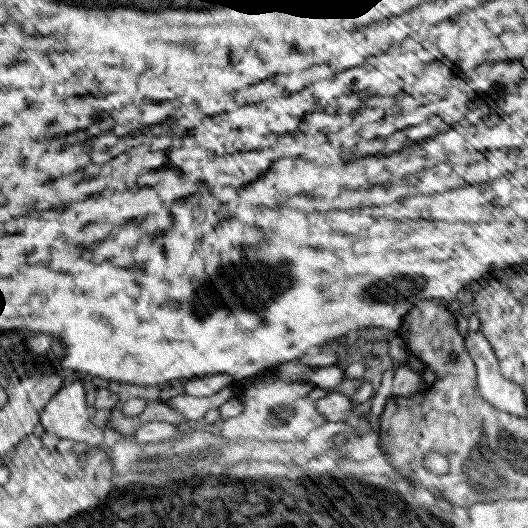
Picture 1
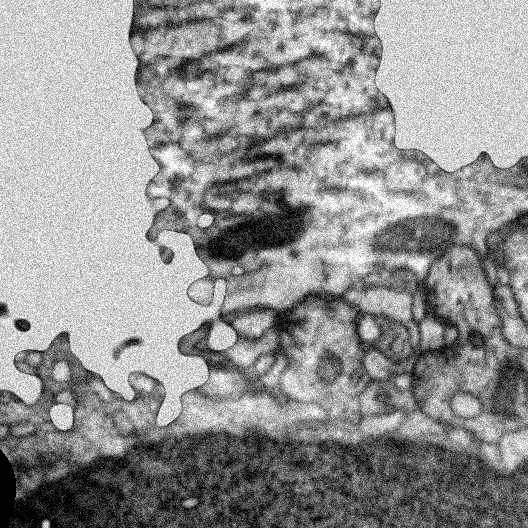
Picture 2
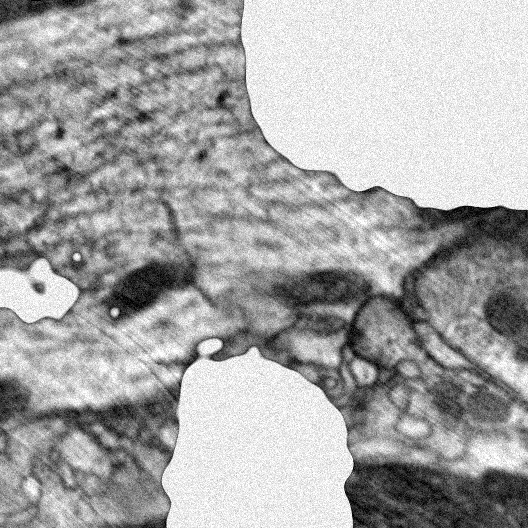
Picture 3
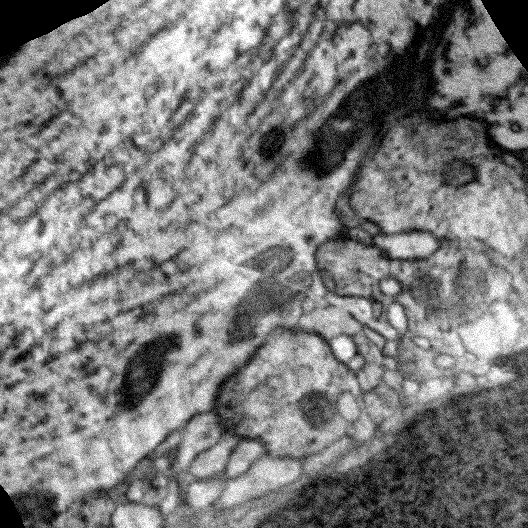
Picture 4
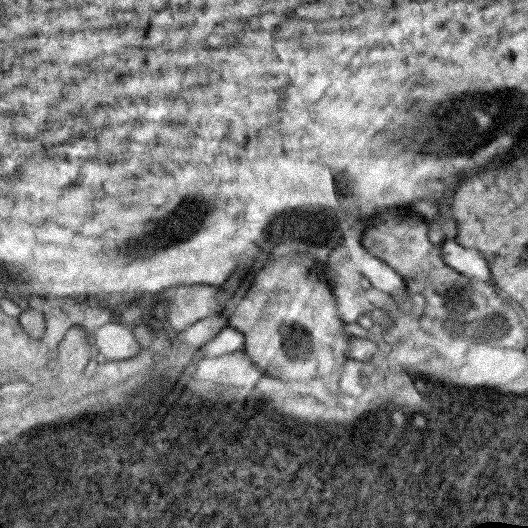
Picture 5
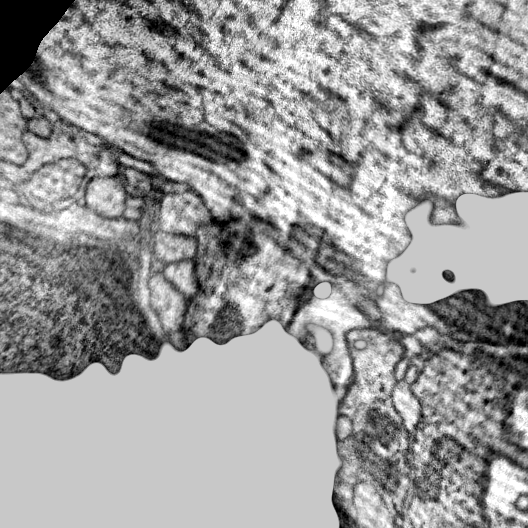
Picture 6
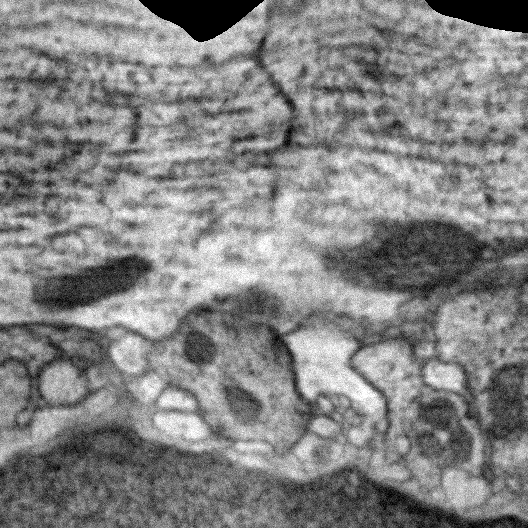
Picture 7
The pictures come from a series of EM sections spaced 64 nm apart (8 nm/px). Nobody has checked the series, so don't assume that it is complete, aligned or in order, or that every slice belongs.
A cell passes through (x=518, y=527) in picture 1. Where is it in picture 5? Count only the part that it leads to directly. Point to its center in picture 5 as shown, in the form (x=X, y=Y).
(x=500, y=365)

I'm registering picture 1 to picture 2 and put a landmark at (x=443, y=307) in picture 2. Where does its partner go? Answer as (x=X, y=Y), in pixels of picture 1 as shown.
(x=415, y=354)

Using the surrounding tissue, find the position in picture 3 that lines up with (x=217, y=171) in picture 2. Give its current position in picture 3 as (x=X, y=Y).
(x=111, y=217)

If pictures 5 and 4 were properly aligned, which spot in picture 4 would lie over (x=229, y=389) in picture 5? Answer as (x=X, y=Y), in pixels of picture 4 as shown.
(x=276, y=492)

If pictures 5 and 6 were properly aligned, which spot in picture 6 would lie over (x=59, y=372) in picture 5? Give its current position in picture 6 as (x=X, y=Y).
(x=37, y=188)

